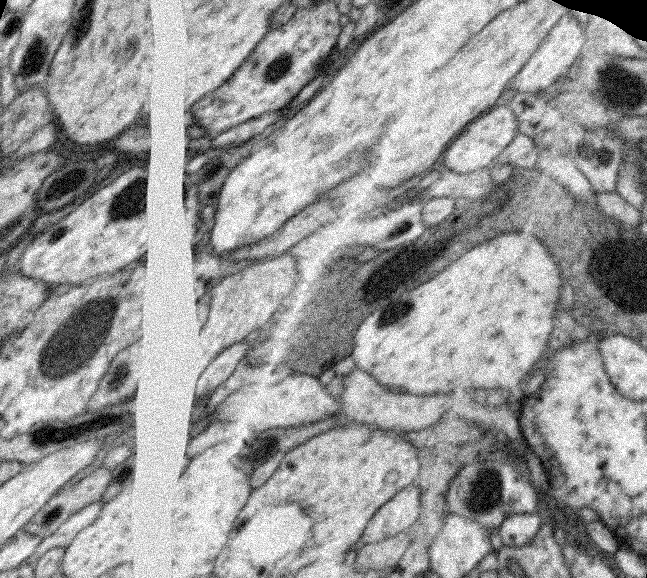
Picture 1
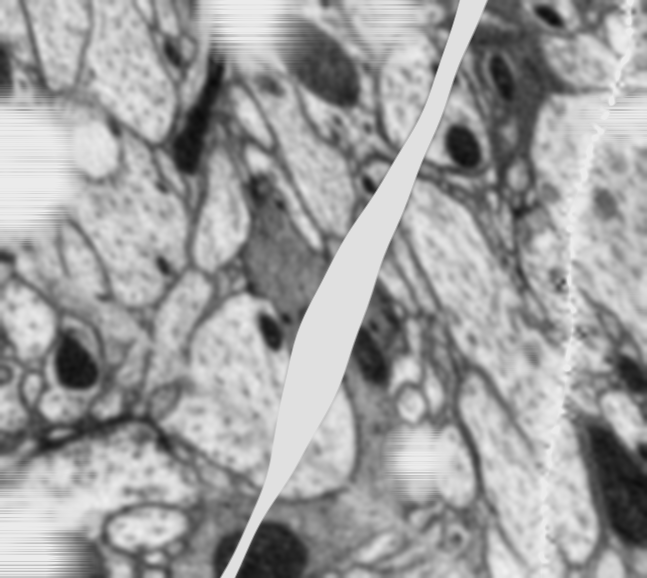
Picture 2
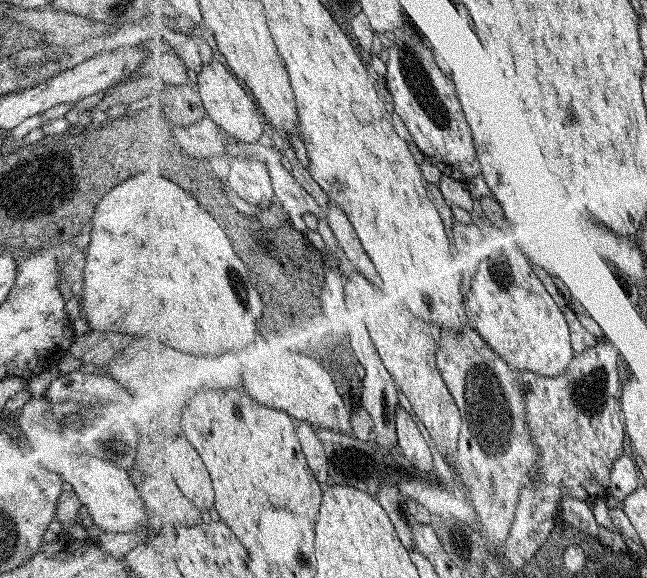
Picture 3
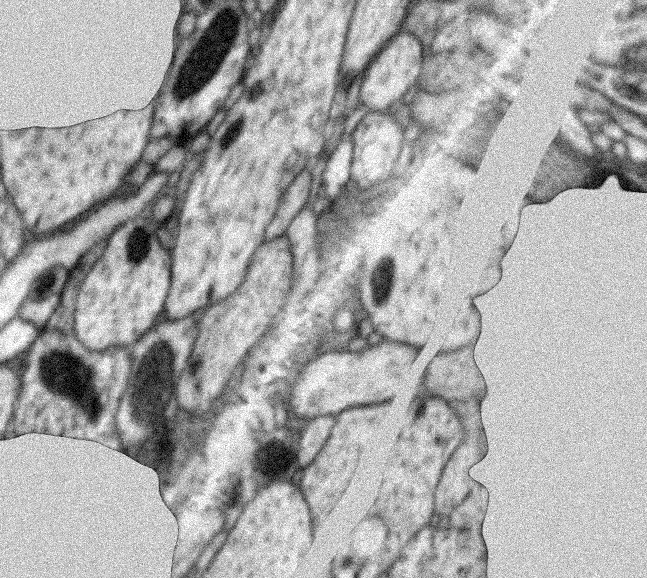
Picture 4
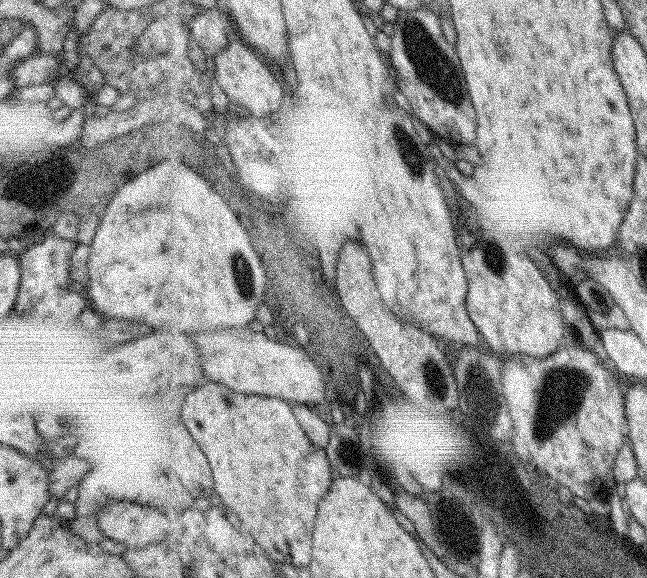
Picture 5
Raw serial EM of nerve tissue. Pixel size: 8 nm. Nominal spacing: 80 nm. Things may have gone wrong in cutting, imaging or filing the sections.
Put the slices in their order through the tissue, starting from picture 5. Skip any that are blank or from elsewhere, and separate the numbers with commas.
5, 4, 3, 2, 1

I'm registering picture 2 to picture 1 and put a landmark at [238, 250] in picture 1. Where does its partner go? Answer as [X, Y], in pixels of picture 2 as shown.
[371, 183]

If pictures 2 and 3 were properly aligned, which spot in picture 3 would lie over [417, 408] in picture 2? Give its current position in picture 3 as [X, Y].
[253, 177]

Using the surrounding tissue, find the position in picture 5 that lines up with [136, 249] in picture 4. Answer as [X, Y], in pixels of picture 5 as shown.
[503, 265]

